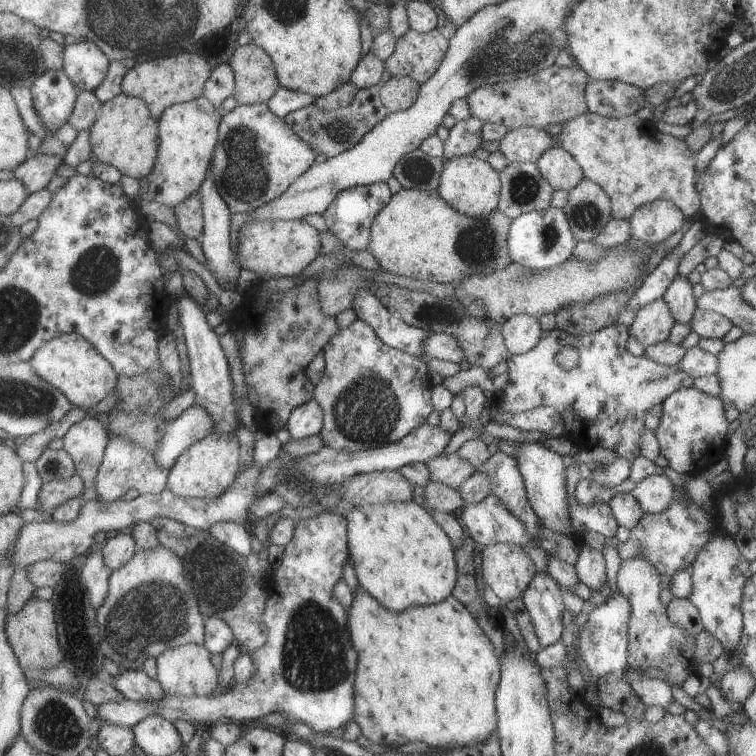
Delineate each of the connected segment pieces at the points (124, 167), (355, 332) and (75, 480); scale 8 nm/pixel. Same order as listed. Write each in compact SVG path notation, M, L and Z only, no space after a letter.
M121 93L102 103L99 116L89 129L90 145L97 161L117 168L122 175L143 182L152 171L158 151L158 122L150 115L147 105L137 97Z
M360 318L353 324L350 324L347 328L338 330L338 333L328 342L328 344L326 344L319 361L323 363L325 372L320 382L318 382L313 389L313 399L323 411L323 428L321 429L319 436L322 438L325 447L346 451L362 451L397 442L412 430L425 424L427 417L435 410L430 397L433 384L425 362L420 356L410 355L402 350L387 346L380 338L378 338L376 332Z
M75 474L68 479L55 479L50 483L44 483L38 498L44 509L54 510L71 499L82 497L84 493L84 482L78 474Z

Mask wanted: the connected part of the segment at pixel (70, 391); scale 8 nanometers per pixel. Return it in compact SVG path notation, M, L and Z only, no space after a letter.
M61 333L43 344L29 361L30 367L43 380L60 390L76 407L88 409L102 401L117 386L114 368L80 334Z

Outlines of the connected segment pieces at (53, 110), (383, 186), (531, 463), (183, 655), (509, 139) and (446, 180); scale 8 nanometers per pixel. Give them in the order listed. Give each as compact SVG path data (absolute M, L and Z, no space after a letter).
M53 69L47 70L39 75L29 88L33 99L33 108L38 114L46 131L58 131L70 119L72 110L75 108L77 97L81 94L75 89L72 82L66 77L66 74Z
M386 182L359 185L338 192L330 207L322 214L329 232L348 250L366 251L371 240L371 226L375 217L391 200L392 192Z
M524 442L518 444L516 450L516 463L518 471L522 476L528 501L538 516L538 519L554 533L562 533L572 536L573 525L569 520L569 505L567 500L567 477L565 471L568 466L568 459L560 456L553 450L536 442Z
M189 643L177 648L172 648L157 657L158 679L157 682L167 695L182 697L210 697L219 691L219 672L211 662L211 653L204 644Z
M533 127L510 129L500 140L499 151L510 163L536 163L552 147L552 136Z
M463 155L444 159L441 182L437 189L443 202L446 202L454 211L464 214L468 218L487 218L499 206L501 181L499 173L488 165L488 162L479 160L472 155Z

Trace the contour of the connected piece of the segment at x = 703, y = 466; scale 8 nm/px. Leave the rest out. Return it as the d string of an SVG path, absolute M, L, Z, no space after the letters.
M695 387L684 388L670 394L662 403L663 414L654 435L660 444L660 453L666 457L670 467L682 475L695 475L708 470L723 458L727 458L728 434L733 425L726 420L723 401L719 397L712 397Z

